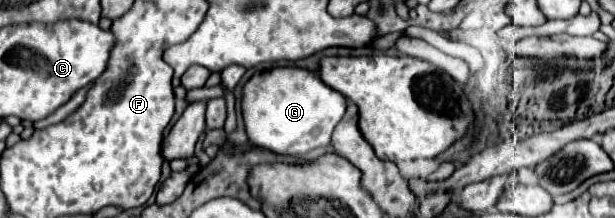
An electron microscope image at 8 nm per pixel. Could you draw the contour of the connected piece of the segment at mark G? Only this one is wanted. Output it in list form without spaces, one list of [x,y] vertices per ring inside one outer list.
[[[276,66],[264,70],[260,74],[254,74],[242,88],[242,118],[250,144],[266,148],[276,154],[296,156],[306,154],[320,146],[328,146],[330,136],[336,124],[342,120],[344,112],[346,112],[346,98],[340,92],[326,86],[314,72],[298,66]]]

